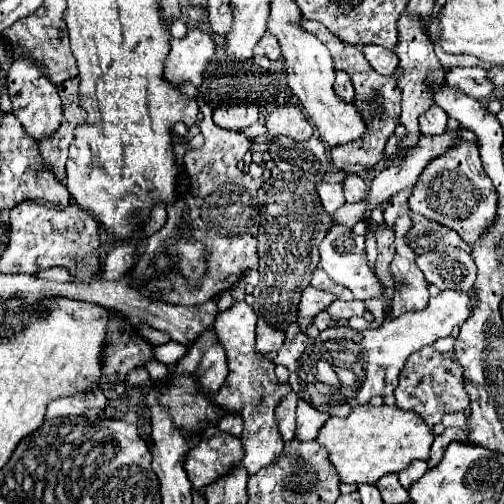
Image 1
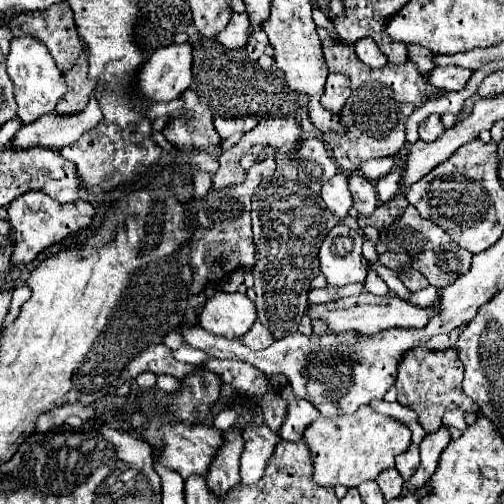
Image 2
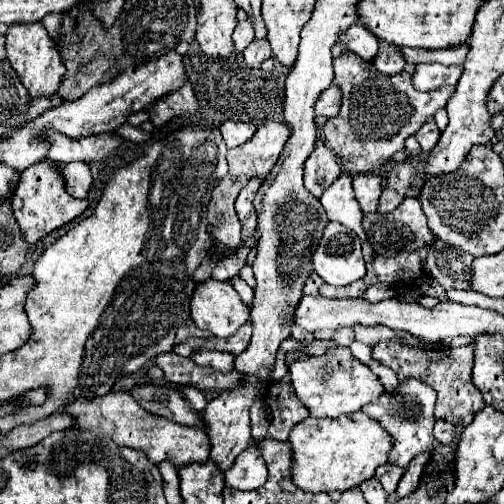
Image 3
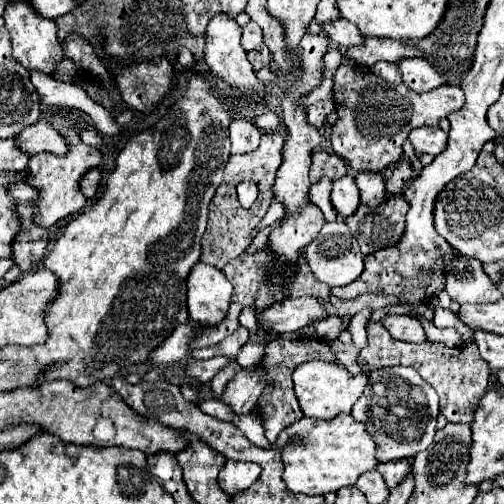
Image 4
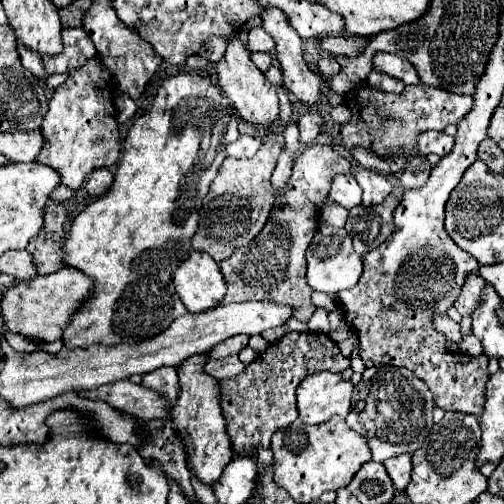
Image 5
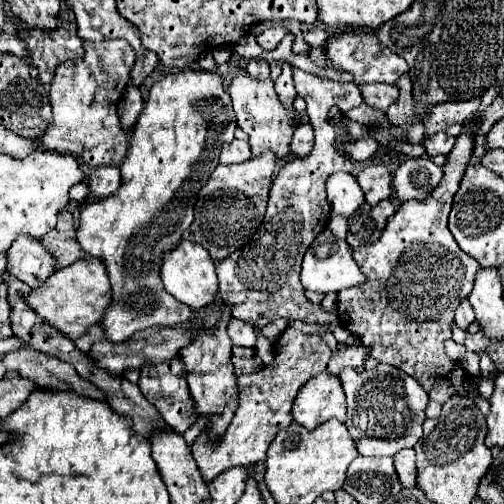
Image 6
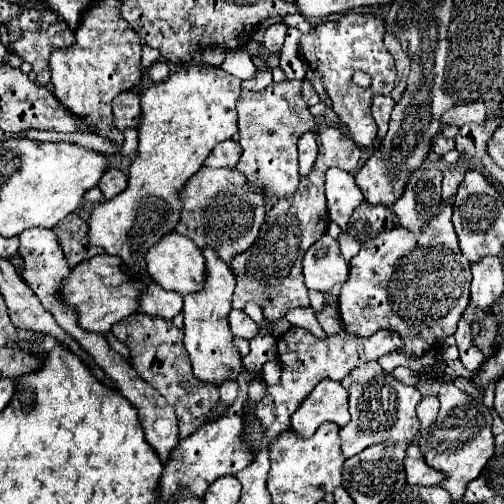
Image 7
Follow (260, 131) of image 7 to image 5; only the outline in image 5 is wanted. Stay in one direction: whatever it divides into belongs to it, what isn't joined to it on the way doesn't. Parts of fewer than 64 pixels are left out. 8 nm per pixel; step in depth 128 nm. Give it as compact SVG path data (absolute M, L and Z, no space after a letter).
M238 36L228 38L228 48L224 58L218 62L218 84L222 88L222 92L232 100L234 108L238 110L240 118L250 122L250 124L258 124L262 128L270 128L270 126L278 126L278 96L276 96L276 86L272 82L268 82L268 78L252 64L250 60L250 52L248 48L244 48L238 42Z

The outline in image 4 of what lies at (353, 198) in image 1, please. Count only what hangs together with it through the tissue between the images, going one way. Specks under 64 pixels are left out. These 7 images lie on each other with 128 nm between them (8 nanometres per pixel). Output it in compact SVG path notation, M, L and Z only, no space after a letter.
M358 172L356 184L362 196L362 204L376 208L386 198L386 184L378 172Z

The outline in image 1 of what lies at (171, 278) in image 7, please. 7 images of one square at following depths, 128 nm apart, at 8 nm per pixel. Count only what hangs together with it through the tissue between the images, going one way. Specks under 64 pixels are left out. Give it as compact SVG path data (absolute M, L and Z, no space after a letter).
M234 302L228 310L218 312L214 320L214 332L218 334L218 340L226 350L230 370L224 386L216 394L216 404L226 412L238 412L244 418L244 432L240 440L244 444L242 466L248 470L248 474L256 474L260 468L274 462L282 452L284 440L274 420L274 406L284 394L292 390L288 384L278 384L274 376L274 364L256 354L254 328L256 328L256 314L246 302Z

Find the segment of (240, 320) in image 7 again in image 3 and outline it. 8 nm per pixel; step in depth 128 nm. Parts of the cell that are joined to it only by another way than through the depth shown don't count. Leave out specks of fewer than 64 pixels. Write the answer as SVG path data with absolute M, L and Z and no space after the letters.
M244 324L234 336L230 338L188 338L186 342L174 346L174 352L180 356L190 356L196 350L218 350L218 352L230 352L238 356L246 350L252 334L252 324Z

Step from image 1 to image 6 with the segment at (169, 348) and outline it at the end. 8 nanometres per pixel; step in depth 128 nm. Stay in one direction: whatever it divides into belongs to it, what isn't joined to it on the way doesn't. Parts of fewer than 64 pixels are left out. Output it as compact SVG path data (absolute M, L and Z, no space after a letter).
M286 328L286 332L276 340L274 346L276 354L272 364L264 366L260 372L238 376L238 406L226 432L218 440L214 440L210 438L208 430L202 430L196 442L192 444L192 456L200 468L204 482L208 484L228 468L256 464L266 458L266 450L270 448L276 434L288 428L288 424L292 424L290 408L294 404L296 394L310 378L314 378L320 372L338 376L338 372L342 372L348 366L352 368L362 366L364 360L370 356L370 348L364 344L360 346L338 344L332 350L318 336L302 334L296 328Z

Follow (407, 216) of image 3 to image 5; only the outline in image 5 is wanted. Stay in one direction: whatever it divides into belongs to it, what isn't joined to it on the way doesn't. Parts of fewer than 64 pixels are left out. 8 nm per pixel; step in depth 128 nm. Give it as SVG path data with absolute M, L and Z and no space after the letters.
M390 194L382 204L376 208L368 208L364 204L350 210L346 232L352 236L354 252L360 256L378 248L392 232L392 214L398 206L398 200L394 194Z

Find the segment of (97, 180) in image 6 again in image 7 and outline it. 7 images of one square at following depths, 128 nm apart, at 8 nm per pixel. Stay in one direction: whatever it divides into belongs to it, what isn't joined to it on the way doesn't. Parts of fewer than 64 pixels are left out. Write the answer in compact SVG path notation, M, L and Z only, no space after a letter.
M116 168L106 170L104 176L102 176L100 182L98 182L98 188L102 190L102 194L104 194L106 200L110 200L110 198L118 196L120 192L124 192L126 186L128 186L128 178L126 178L126 174L120 172L120 170L116 170Z

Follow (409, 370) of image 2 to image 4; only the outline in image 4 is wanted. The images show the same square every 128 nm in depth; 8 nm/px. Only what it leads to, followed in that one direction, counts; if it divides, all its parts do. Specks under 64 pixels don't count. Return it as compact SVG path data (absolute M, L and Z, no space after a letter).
M366 322L366 330L368 330L368 344L360 350L356 362L362 366L364 372L370 372L370 370L376 370L376 368L384 368L384 366L412 366L440 396L440 412L446 416L448 422L466 422L466 424L472 424L474 420L474 414L476 414L476 408L478 408L478 402L480 398L484 396L486 388L488 388L488 380L490 380L490 368L488 368L488 362L482 360L480 352L475 343L469 345L469 354L462 353L462 350L457 348L446 348L444 344L440 342L420 342L420 344L414 344L414 342L404 342L404 340L394 340L390 336L390 332L380 324L380 322Z

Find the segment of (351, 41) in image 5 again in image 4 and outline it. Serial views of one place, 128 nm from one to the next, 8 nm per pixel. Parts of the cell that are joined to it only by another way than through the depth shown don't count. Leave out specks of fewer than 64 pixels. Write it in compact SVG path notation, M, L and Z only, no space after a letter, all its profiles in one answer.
M364 36L364 44L360 44L360 48L348 48L346 54L364 66L374 66L378 60L396 62L400 58L420 56L420 52L410 44L402 44L398 40L376 40L372 36Z

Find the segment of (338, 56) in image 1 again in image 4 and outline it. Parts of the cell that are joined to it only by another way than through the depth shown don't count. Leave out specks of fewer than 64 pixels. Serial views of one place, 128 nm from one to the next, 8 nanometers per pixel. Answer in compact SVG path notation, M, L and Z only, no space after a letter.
M344 56L334 78L334 104L338 110L338 122L332 126L334 152L356 172L380 172L404 156L402 146L410 130L438 126L442 118L458 112L464 106L464 92L460 86L440 86L424 94L410 90L406 84L394 88L374 76L370 68Z

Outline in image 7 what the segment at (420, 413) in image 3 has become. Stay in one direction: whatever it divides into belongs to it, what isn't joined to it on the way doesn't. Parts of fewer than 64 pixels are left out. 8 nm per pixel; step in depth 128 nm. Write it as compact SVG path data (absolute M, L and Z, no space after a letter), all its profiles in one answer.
M384 374L364 388L350 388L350 414L352 420L340 430L340 450L346 458L362 452L366 446L376 442L410 442L418 430L416 404L420 402L420 392L412 386L398 382L396 378Z

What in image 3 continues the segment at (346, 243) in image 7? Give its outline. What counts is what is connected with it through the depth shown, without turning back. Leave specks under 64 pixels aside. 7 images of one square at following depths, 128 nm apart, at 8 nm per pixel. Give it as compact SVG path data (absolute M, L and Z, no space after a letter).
M318 144L304 166L304 186L314 196L320 196L324 188L328 188L328 184L332 184L340 174L342 168L338 166L334 152L328 146Z

